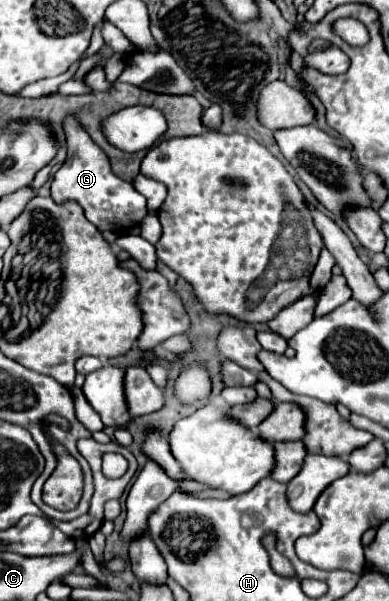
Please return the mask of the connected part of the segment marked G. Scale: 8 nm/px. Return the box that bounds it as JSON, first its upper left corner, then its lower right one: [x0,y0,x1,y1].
[52,118,146,232]

